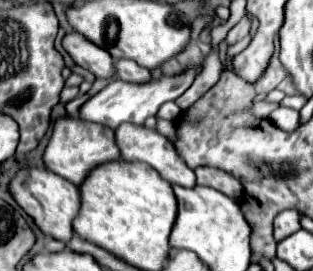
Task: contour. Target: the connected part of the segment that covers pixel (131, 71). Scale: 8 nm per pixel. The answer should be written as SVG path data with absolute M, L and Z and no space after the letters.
M116 60L116 74L126 82L136 82L136 84L146 84L152 80L150 70L138 66L134 60Z

